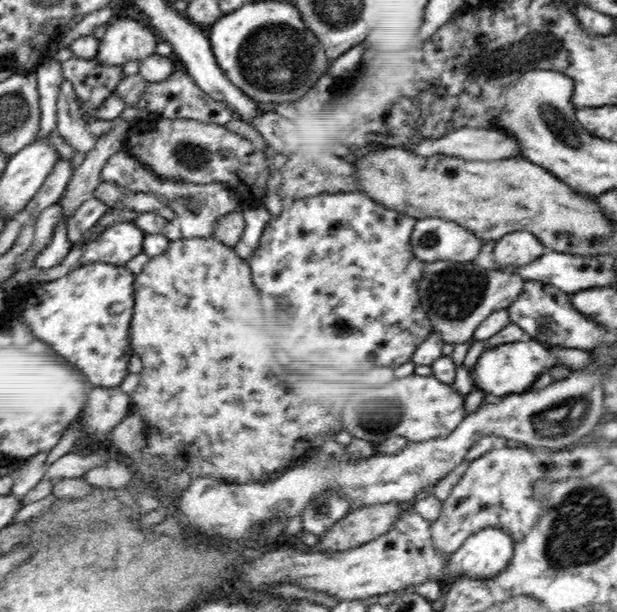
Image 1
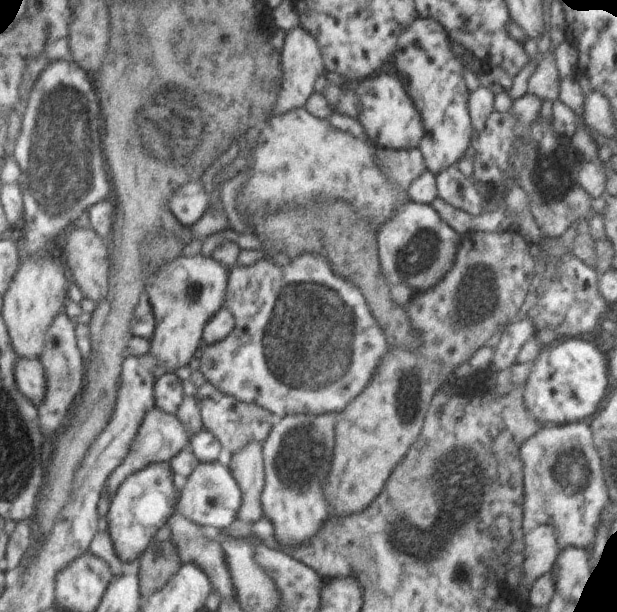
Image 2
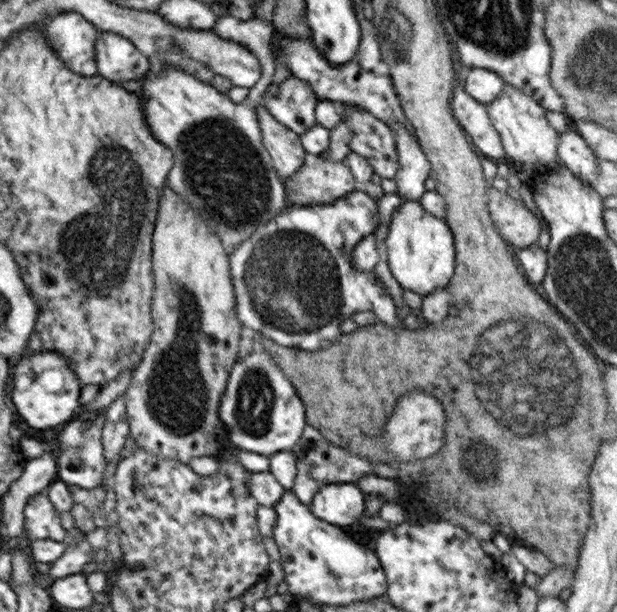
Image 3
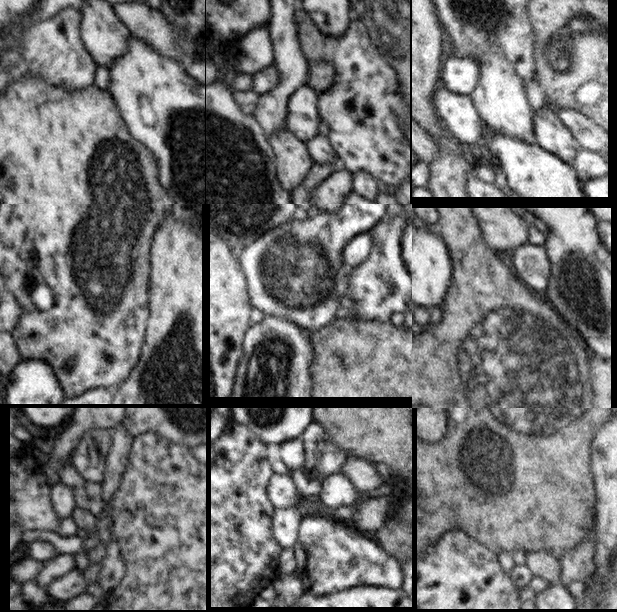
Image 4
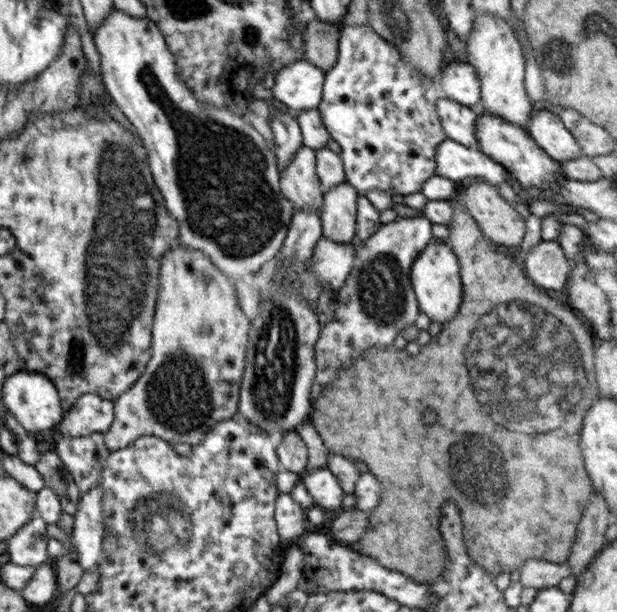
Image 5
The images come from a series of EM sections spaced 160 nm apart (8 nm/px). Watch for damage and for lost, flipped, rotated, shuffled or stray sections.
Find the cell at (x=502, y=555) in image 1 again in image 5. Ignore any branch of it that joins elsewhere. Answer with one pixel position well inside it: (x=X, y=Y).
(x=460, y=82)

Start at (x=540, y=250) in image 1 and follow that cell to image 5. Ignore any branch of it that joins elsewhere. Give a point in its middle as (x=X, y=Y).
(x=300, y=184)

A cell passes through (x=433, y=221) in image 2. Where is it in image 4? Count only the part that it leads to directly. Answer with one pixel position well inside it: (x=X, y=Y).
(x=273, y=383)

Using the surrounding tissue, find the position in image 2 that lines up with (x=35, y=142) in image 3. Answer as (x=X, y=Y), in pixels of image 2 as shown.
(x=445, y=594)

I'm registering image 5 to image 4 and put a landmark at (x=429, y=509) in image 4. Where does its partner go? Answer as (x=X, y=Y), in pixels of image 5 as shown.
(x=424, y=512)

